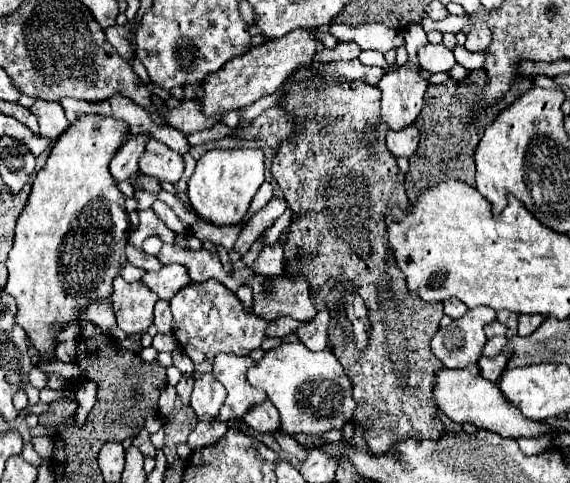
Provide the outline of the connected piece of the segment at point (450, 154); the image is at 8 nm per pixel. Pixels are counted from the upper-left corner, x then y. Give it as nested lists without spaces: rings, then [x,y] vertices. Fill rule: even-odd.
[[[473,70],[469,72],[467,78],[461,82],[457,80],[447,80],[443,84],[429,84],[427,94],[425,94],[425,106],[421,114],[415,120],[415,126],[421,130],[421,142],[415,152],[415,156],[409,158],[409,172],[407,172],[407,196],[409,200],[417,200],[419,192],[423,192],[427,186],[443,180],[461,180],[471,186],[475,186],[475,162],[473,162],[473,152],[483,136],[483,130],[489,122],[495,120],[495,116],[507,108],[513,100],[523,96],[527,90],[533,88],[531,78],[519,76],[515,84],[511,86],[511,92],[495,104],[495,108],[489,108],[479,116],[479,120],[469,126],[467,116],[471,116],[471,104],[475,104],[475,96],[483,92],[483,84],[487,82],[487,74],[483,70]]]

